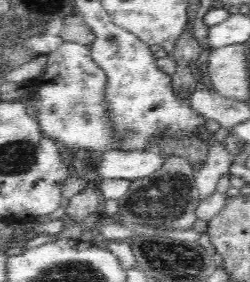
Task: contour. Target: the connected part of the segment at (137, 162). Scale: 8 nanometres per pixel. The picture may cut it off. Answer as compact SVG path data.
M157 149L150 151L105 152L97 172L100 178L135 178L148 177L158 171L167 160L167 155Z

